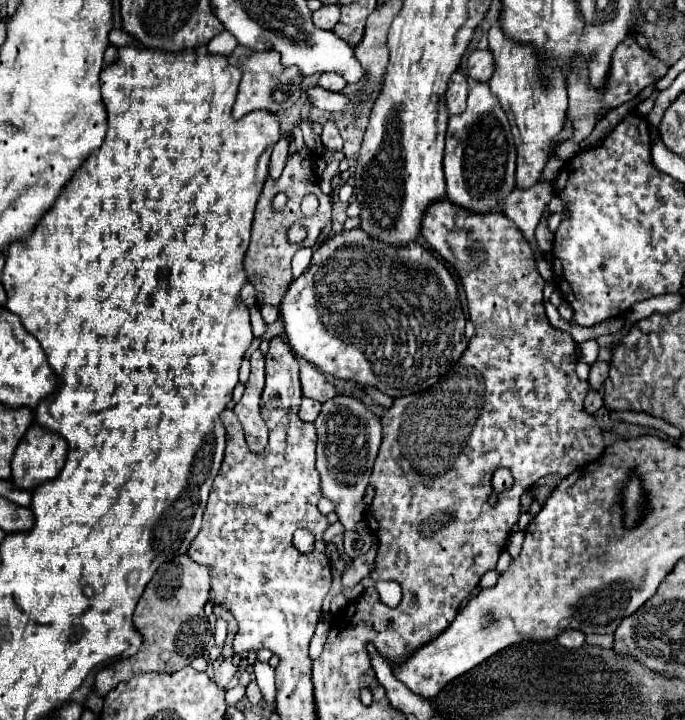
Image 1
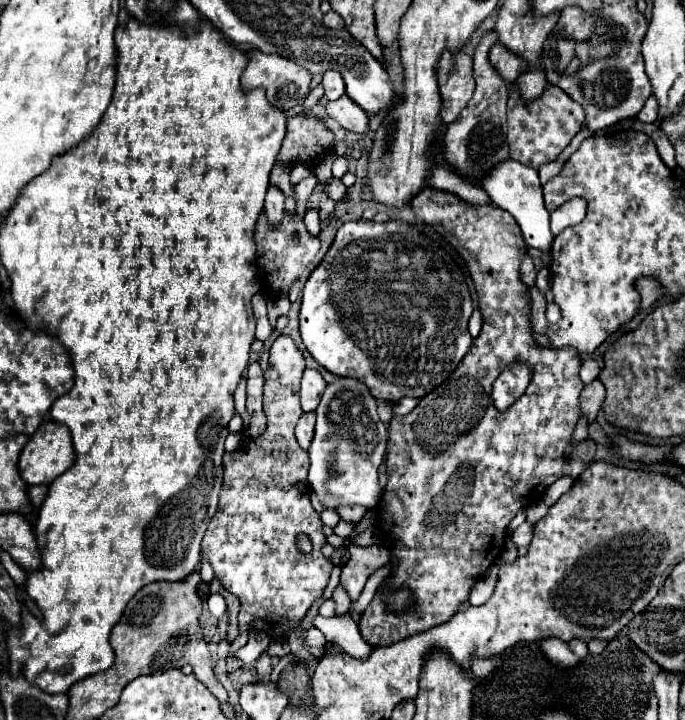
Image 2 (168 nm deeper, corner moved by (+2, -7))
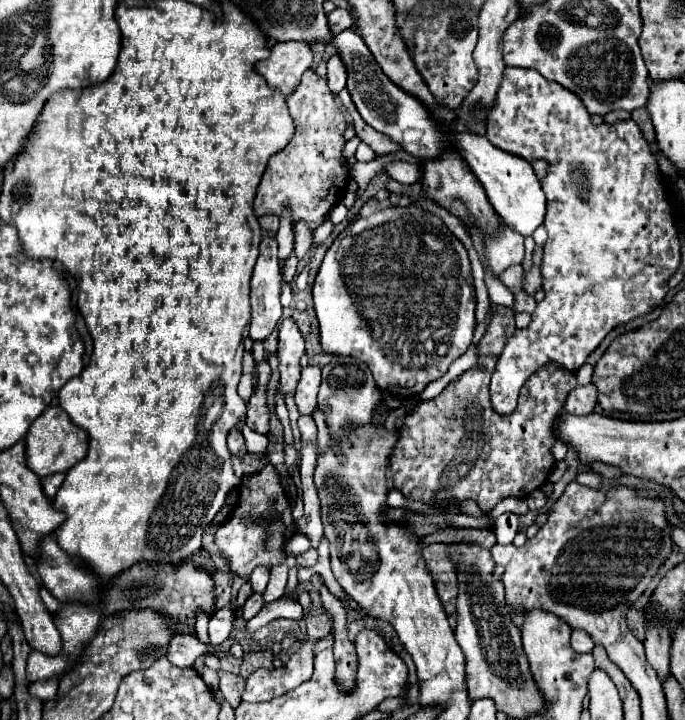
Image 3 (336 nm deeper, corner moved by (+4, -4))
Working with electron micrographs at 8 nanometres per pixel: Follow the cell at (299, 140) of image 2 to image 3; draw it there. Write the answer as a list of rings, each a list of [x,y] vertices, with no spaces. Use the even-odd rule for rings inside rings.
[[[308,69],[302,75],[300,85],[288,97],[288,109],[294,117],[296,133],[286,149],[270,159],[256,193],[254,215],[282,217],[282,209],[288,207],[292,223],[304,221],[310,231],[314,231],[328,219],[330,209],[346,193],[346,181],[350,177],[350,167],[342,161],[346,119],[336,103],[336,95],[330,93],[326,79],[318,77],[314,69]]]

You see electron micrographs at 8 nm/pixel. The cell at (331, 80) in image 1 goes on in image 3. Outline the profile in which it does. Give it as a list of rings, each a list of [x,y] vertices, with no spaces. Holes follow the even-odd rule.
[[[332,55],[328,59],[328,87],[334,95],[338,95],[346,87],[346,67],[340,55]]]

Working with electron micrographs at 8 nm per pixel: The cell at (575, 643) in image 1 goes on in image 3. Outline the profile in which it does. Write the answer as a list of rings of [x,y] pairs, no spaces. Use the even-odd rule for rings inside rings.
[[[574,629],[572,631],[572,649],[578,653],[590,653],[594,647],[594,641],[590,635],[586,635],[584,629]]]

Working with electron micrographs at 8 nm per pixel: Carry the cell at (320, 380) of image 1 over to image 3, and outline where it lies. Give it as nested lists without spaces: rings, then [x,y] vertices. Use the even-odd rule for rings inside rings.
[[[308,365],[296,387],[296,407],[300,415],[310,415],[316,409],[316,395],[320,387],[320,367]]]

